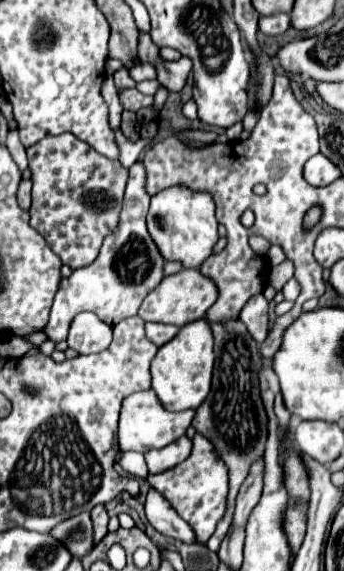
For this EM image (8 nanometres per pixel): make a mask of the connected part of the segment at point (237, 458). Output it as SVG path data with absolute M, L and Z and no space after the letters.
M235 319L229 323L211 323L213 335L215 335L215 371L213 371L213 383L211 391L197 409L197 415L193 419L193 427L197 433L209 437L219 457L225 461L229 469L229 497L227 497L227 511L221 517L221 523L217 523L215 533L207 541L207 547L211 551L219 549L221 539L225 537L231 517L233 517L233 503L237 497L237 491L241 483L245 481L245 475L249 475L249 467L253 465L253 459L261 459L265 453L267 443L267 411L263 407L263 399L259 393L259 369L261 369L261 357L257 343L247 333L245 325Z

